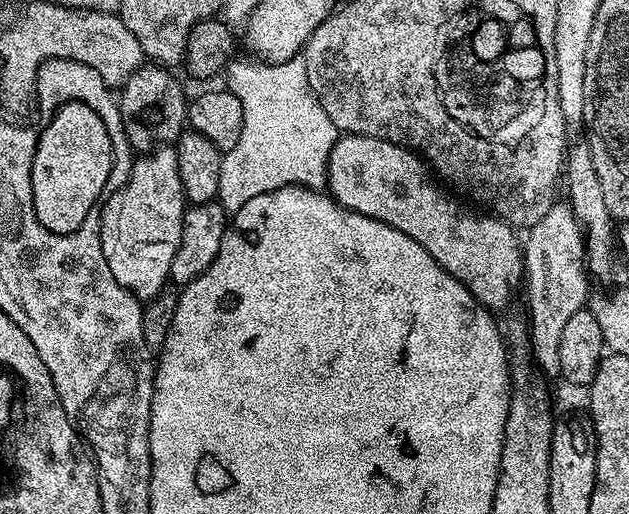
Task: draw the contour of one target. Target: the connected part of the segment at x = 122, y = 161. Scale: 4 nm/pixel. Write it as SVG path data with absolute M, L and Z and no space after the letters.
M47 59L38 69L36 82L36 101L41 104L47 112L53 112L66 102L82 102L91 108L92 112L98 114L103 125L107 128L110 137L111 160L110 176L107 177L104 193L111 195L129 179L129 169L133 166L134 155L129 149L129 141L123 128L121 119L121 107L118 99L111 95L110 87L105 85L103 76L94 68L89 68L86 64L76 63L75 60Z

